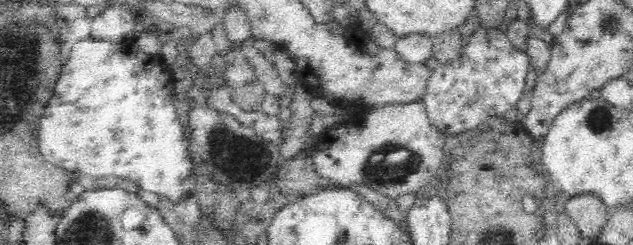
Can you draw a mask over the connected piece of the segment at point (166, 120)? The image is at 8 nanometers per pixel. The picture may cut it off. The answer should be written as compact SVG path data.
M84 39L84 41L78 41L74 47L72 47L72 53L70 53L70 59L68 63L64 65L62 69L62 75L58 79L58 85L54 89L54 97L50 99L50 105L46 107L46 113L44 117L40 119L40 131L38 131L38 139L40 139L40 151L42 155L58 165L58 167L64 167L68 171L82 171L82 173L88 173L88 175L94 175L94 177L106 177L106 175L116 175L116 177L124 177L124 179L130 179L130 181L136 181L138 187L146 191L152 191L159 196L160 200L170 201L173 204L178 204L184 198L192 196L196 192L196 185L198 180L192 178L194 174L194 165L186 151L186 141L188 141L187 129L180 125L178 116L176 115L176 107L172 103L172 96L174 95L174 84L172 74L169 73L164 61L160 55L151 56L145 54L136 45L133 39L126 40L120 43L114 43L113 41L102 41L92 39Z

